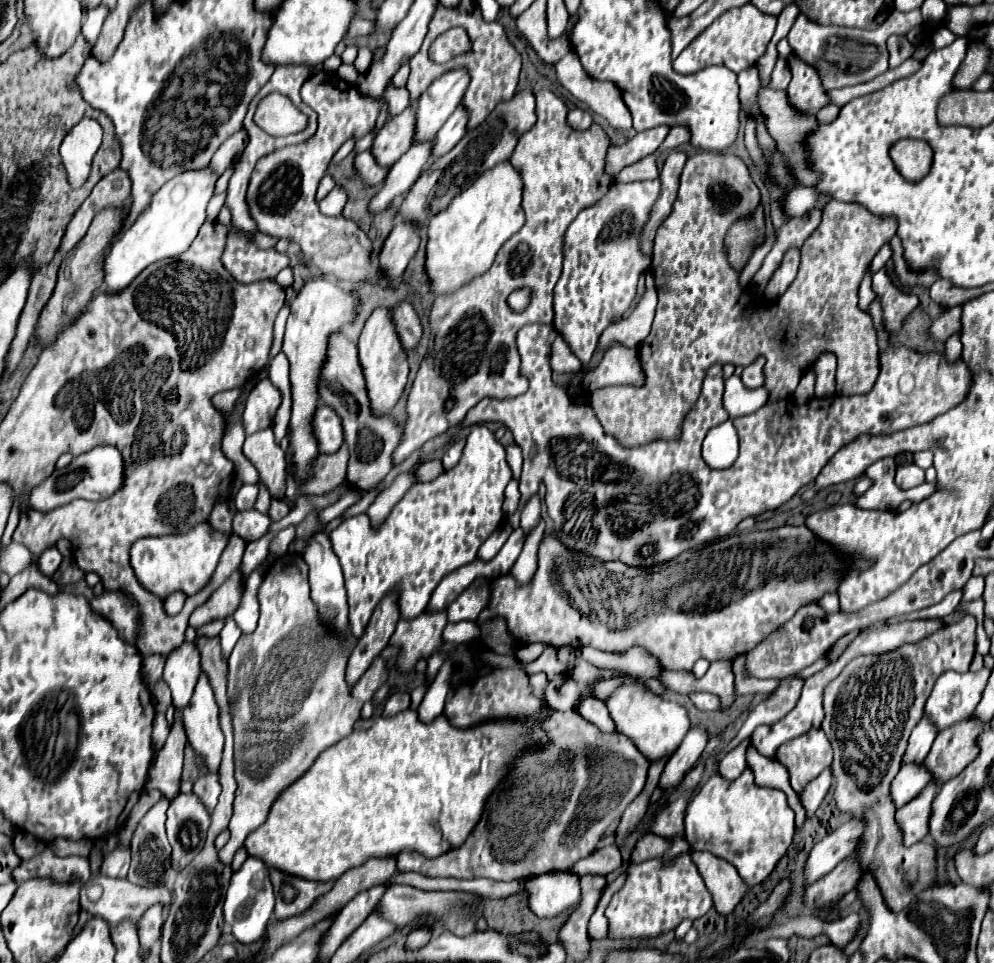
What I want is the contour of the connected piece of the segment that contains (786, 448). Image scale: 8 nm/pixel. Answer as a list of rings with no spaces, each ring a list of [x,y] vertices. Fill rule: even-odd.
[[[874,299],[866,313],[872,317],[880,347],[880,377],[874,389],[866,395],[852,397],[814,397],[798,407],[784,399],[770,407],[762,407],[748,417],[736,417],[734,427],[740,437],[740,455],[732,467],[722,471],[710,469],[700,455],[700,445],[706,433],[730,419],[722,405],[722,365],[712,365],[706,371],[700,397],[684,417],[676,441],[656,439],[640,447],[622,447],[612,435],[604,433],[590,403],[572,401],[564,387],[552,383],[550,345],[558,335],[553,325],[524,325],[518,331],[516,341],[522,357],[522,373],[530,381],[528,393],[504,401],[480,401],[468,411],[460,429],[488,421],[508,425],[516,445],[520,445],[524,453],[524,469],[520,477],[522,501],[536,493],[538,485],[544,483],[550,517],[552,509],[564,509],[564,501],[568,501],[572,493],[590,493],[592,507],[596,509],[592,515],[596,541],[584,545],[584,553],[604,562],[622,561],[626,565],[664,563],[696,545],[730,535],[746,517],[788,503],[804,485],[818,477],[836,451],[860,435],[876,437],[930,423],[934,417],[950,411],[966,399],[972,385],[972,369],[968,369],[962,359],[950,363],[940,353],[918,353],[892,345],[890,335],[884,329],[880,299]],[[904,375],[912,375],[914,387],[910,391],[902,391],[900,387]],[[640,487],[642,499],[624,499]],[[720,493],[728,493],[730,497],[724,507],[716,507]],[[664,517],[678,517],[680,521],[664,521]],[[650,525],[656,525],[656,535],[650,535]],[[644,545],[654,547],[650,559],[640,555]]]

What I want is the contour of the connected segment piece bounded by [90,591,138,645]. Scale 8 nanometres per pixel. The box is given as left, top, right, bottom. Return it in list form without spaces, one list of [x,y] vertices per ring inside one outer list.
[[[104,591],[100,597],[94,597],[90,601],[90,609],[108,619],[122,641],[128,645],[134,645],[136,639],[136,625],[138,625],[138,609],[128,601],[128,597],[120,597],[120,593],[108,593]]]

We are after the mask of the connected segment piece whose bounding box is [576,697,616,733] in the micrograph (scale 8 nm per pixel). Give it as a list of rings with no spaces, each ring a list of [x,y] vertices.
[[[580,697],[580,703],[578,703],[578,709],[576,709],[586,721],[594,723],[598,729],[604,729],[606,733],[608,731],[616,731],[614,725],[612,725],[612,719],[608,717],[608,709],[604,705],[604,701],[600,699],[594,699],[594,697]]]

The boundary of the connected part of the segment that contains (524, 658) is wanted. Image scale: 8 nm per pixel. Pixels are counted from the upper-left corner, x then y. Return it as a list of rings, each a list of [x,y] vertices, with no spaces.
[[[532,643],[532,645],[522,645],[522,647],[518,647],[518,649],[514,651],[514,655],[516,655],[516,659],[518,659],[520,663],[530,663],[530,661],[534,661],[534,659],[540,657],[540,653],[544,651],[544,647],[546,647],[546,645],[536,645],[536,643]]]

